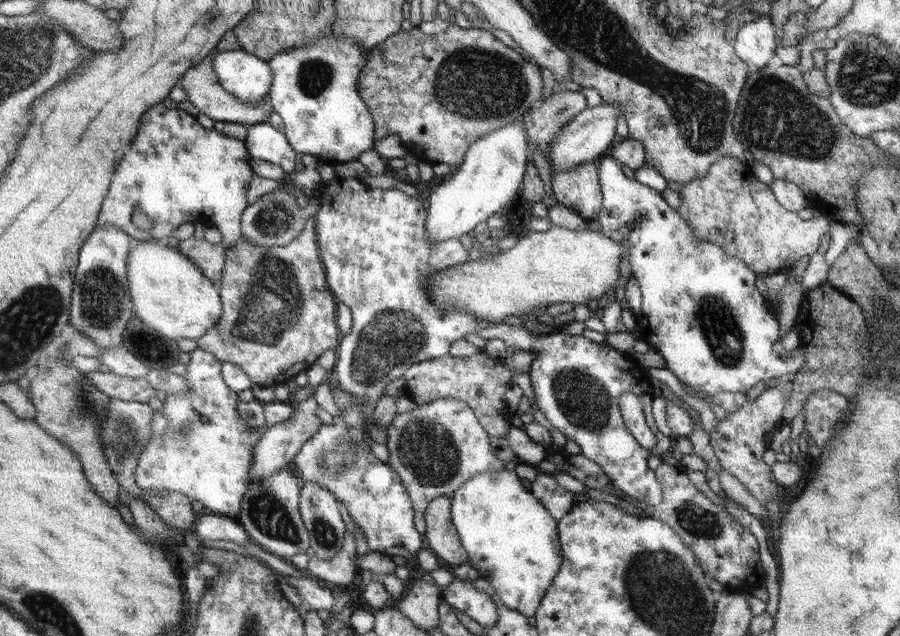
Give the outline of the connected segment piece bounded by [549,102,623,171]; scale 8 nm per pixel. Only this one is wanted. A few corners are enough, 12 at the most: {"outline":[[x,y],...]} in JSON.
{"outline":[[587,107],[549,144],[552,169],[597,160],[622,110]]}

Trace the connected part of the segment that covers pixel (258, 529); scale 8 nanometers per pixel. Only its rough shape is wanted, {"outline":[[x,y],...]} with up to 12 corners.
{"outline":[[294,467],[248,482],[236,521],[279,558],[310,552]]}

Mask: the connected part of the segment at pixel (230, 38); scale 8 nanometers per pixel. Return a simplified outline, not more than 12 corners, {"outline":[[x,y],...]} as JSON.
{"outline":[[234,31],[179,80],[188,100],[214,122],[265,123],[268,97],[244,104],[219,82],[212,55],[236,51]]}

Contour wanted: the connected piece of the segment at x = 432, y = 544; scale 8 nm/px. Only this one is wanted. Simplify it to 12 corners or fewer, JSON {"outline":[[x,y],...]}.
{"outline":[[450,498],[428,503],[428,549],[452,567],[469,554],[452,522]]}

